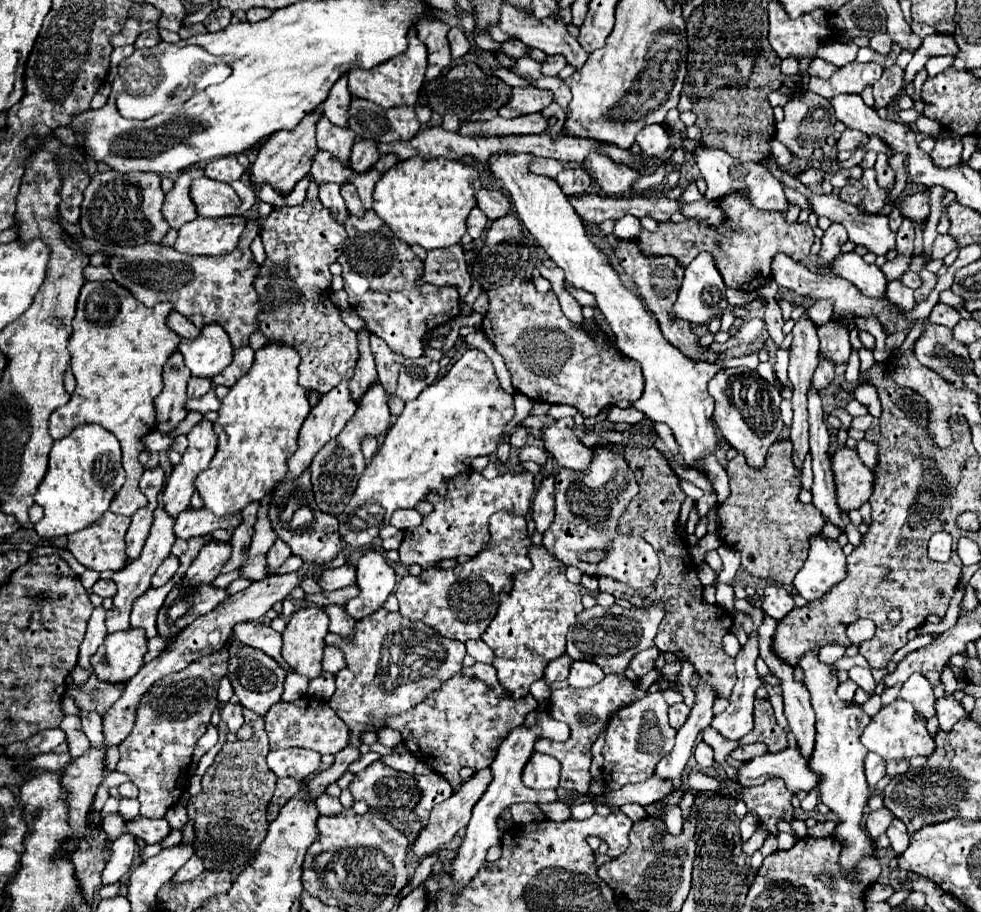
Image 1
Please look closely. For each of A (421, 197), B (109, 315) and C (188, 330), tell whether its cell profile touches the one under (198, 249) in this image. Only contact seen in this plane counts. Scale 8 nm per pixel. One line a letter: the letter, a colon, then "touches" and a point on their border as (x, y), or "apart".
A: apart
B: apart
C: apart

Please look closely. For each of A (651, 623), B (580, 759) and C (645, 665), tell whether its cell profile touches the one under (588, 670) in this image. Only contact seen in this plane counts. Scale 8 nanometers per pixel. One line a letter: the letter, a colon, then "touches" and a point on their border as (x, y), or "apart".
A: touches (594, 663)
B: touches (588, 686)
C: apart

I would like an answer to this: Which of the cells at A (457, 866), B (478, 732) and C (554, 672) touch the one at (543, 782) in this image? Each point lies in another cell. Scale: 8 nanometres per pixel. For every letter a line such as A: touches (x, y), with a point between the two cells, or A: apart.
A: touches (527, 785)
B: apart
C: apart

